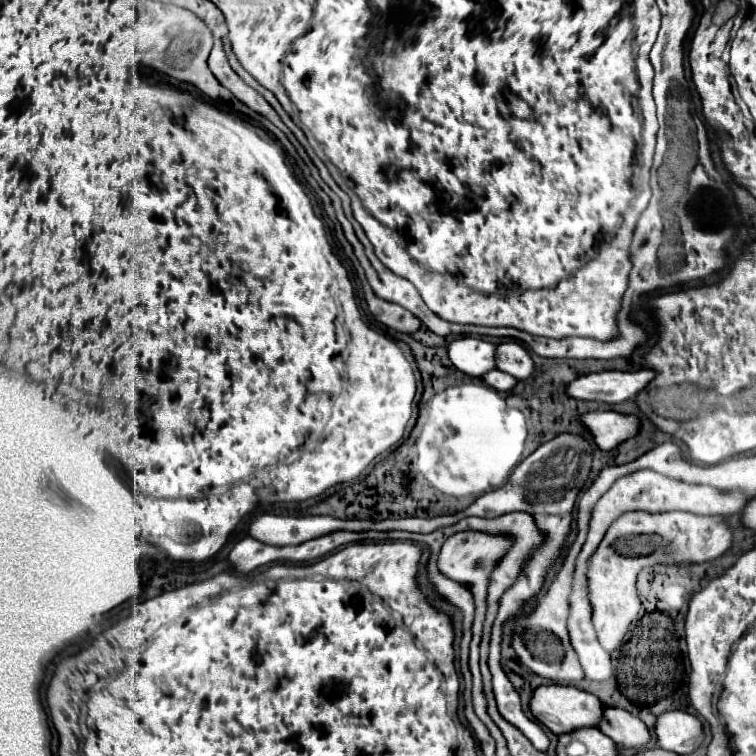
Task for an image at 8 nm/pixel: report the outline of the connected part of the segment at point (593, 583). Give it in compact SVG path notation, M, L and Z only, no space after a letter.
M633 511L623 513L609 529L605 539L601 541L597 553L591 557L589 563L589 599L593 605L593 623L597 629L599 643L609 651L615 653L627 641L631 629L641 617L643 601L637 593L637 575L645 567L653 565L683 565L683 563L703 563L721 557L733 545L733 529L723 517L701 517L695 513L685 511L671 511L671 513L645 513Z

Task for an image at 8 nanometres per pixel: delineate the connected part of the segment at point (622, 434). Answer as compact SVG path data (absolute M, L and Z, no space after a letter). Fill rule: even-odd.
M589 411L581 417L581 421L593 433L595 445L603 451L611 451L641 433L641 419L637 415L623 415L617 411Z

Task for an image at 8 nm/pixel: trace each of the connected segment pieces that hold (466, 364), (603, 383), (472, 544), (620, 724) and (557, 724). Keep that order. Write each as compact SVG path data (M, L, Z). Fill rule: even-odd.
M459 337L449 343L449 359L453 361L453 365L473 377L481 377L497 369L495 353L495 343L487 343L475 337Z
M639 369L633 373L625 371L601 371L581 375L569 383L567 393L575 399L597 401L597 403L623 403L635 399L647 385L657 377L653 369Z
M469 529L469 531L459 531L451 535L441 549L439 571L445 573L449 579L467 583L471 587L471 593L477 605L477 613L475 613L477 617L481 613L487 613L487 589L489 589L491 573L503 561L505 553L509 553L511 547L513 547L513 537L497 537L497 533L483 533L483 531Z
M619 707L605 709L599 729L609 735L617 745L623 745L627 749L645 749L651 739L649 727L637 715Z
M563 685L539 687L531 699L531 713L539 719L539 723L549 727L555 735L577 731L581 727L597 727L597 721L601 721L603 709L605 709L603 703L595 695L581 691L577 687L563 687Z

